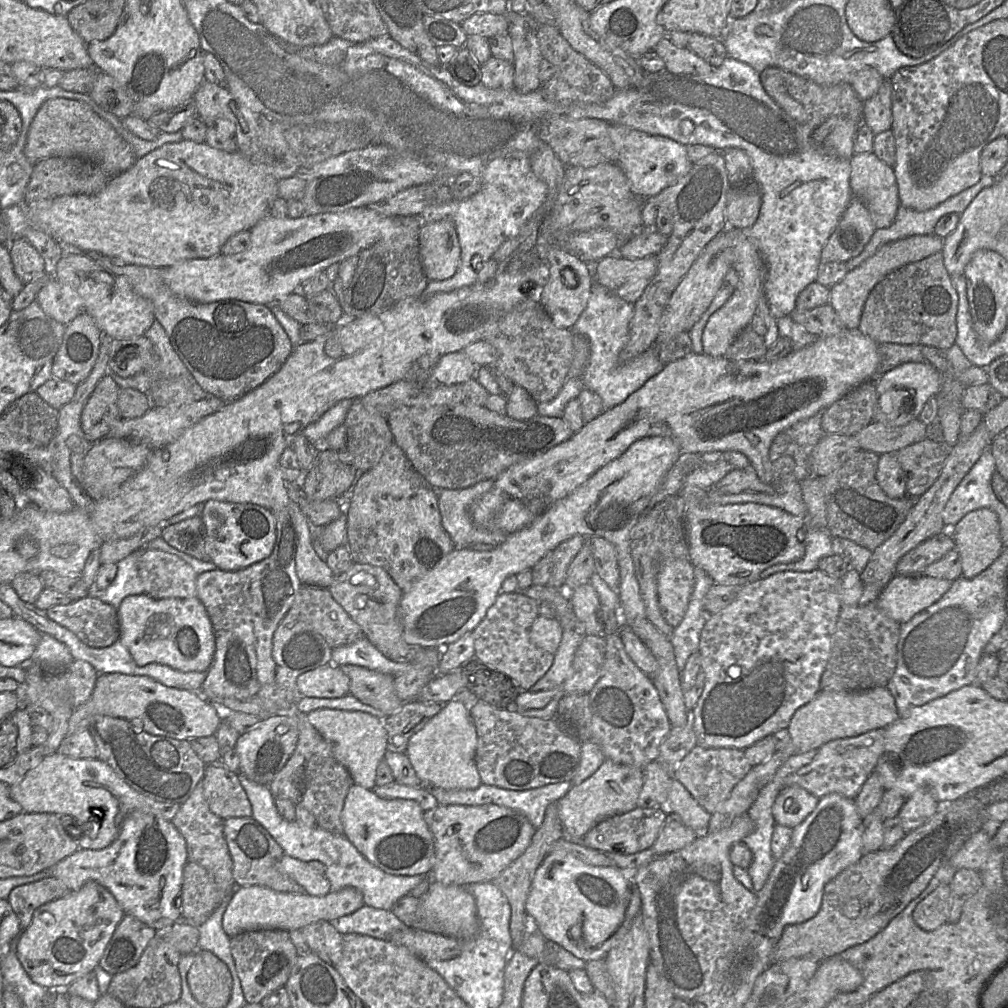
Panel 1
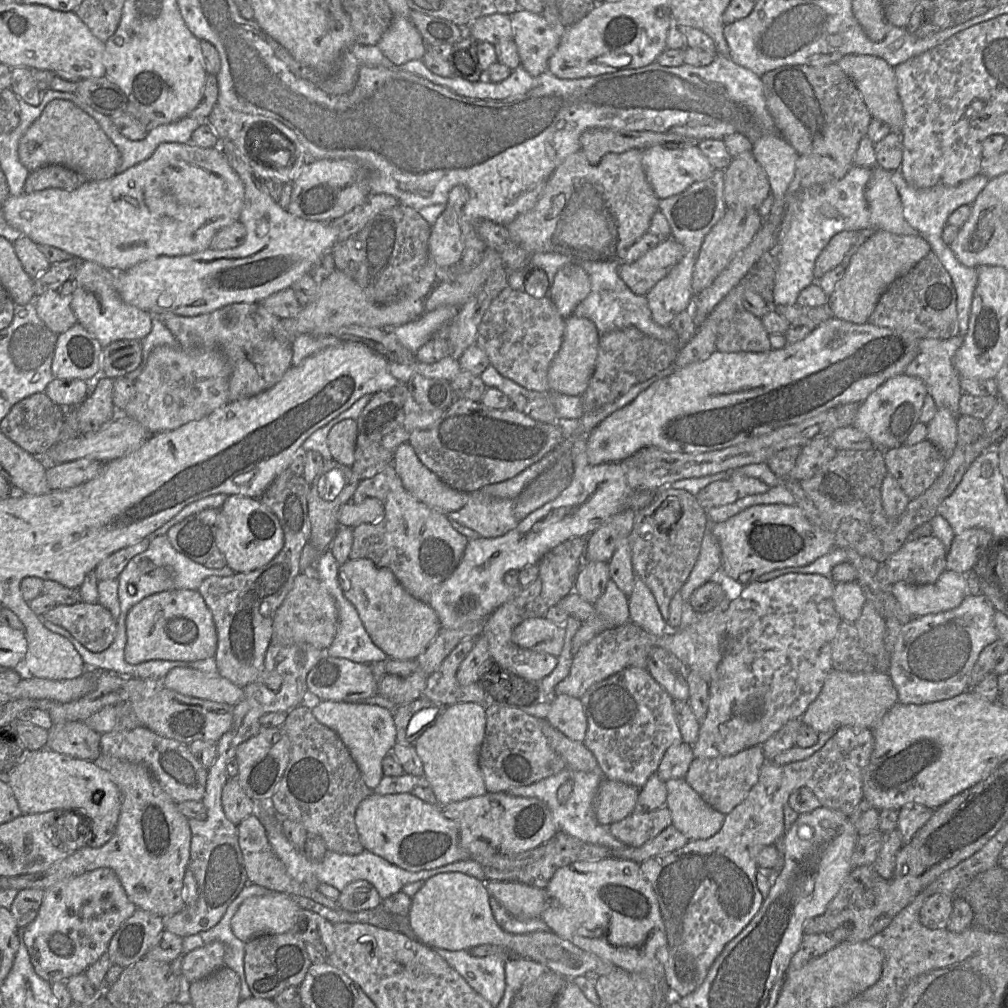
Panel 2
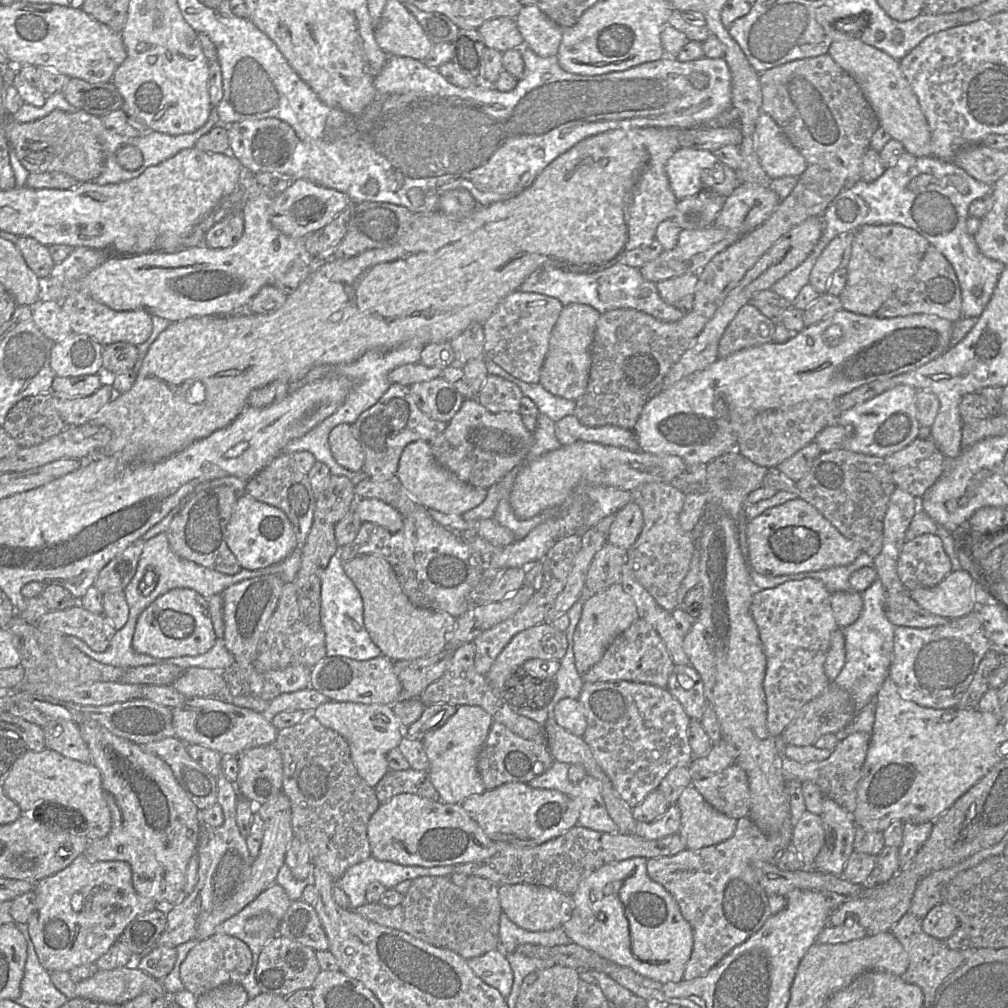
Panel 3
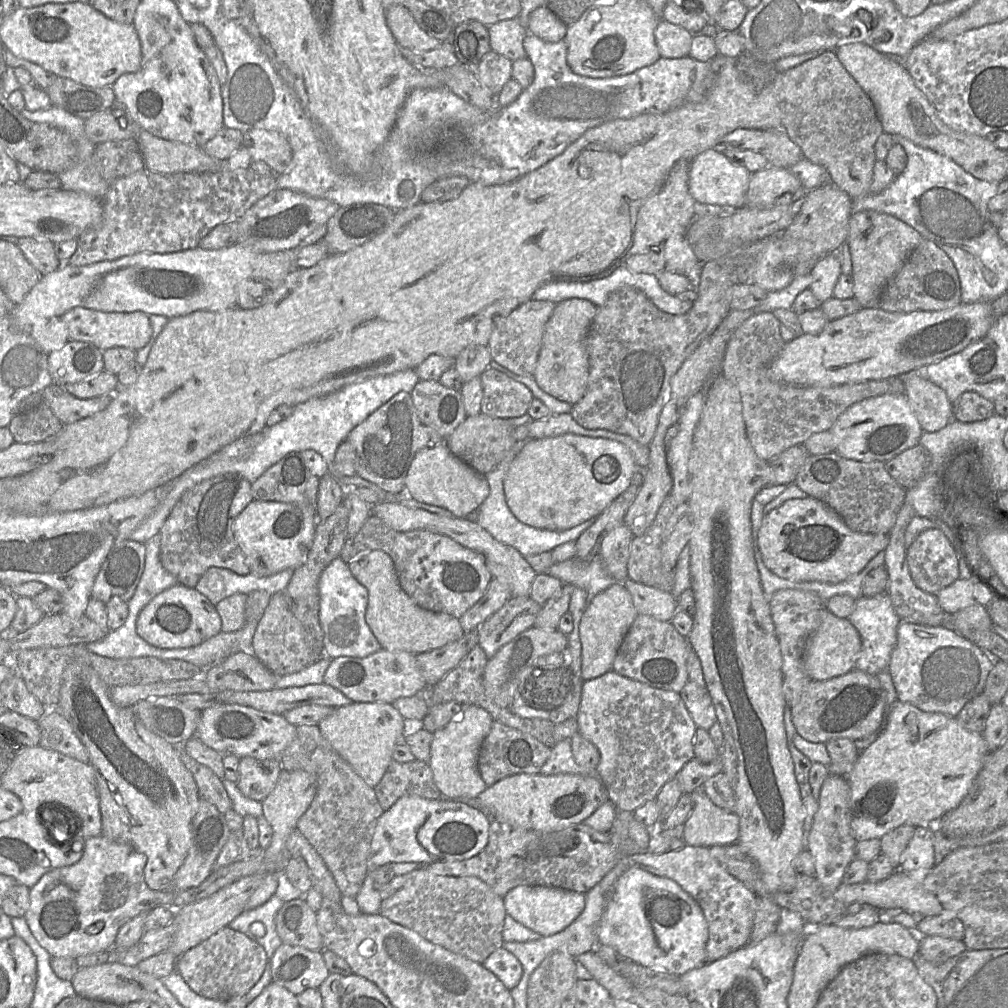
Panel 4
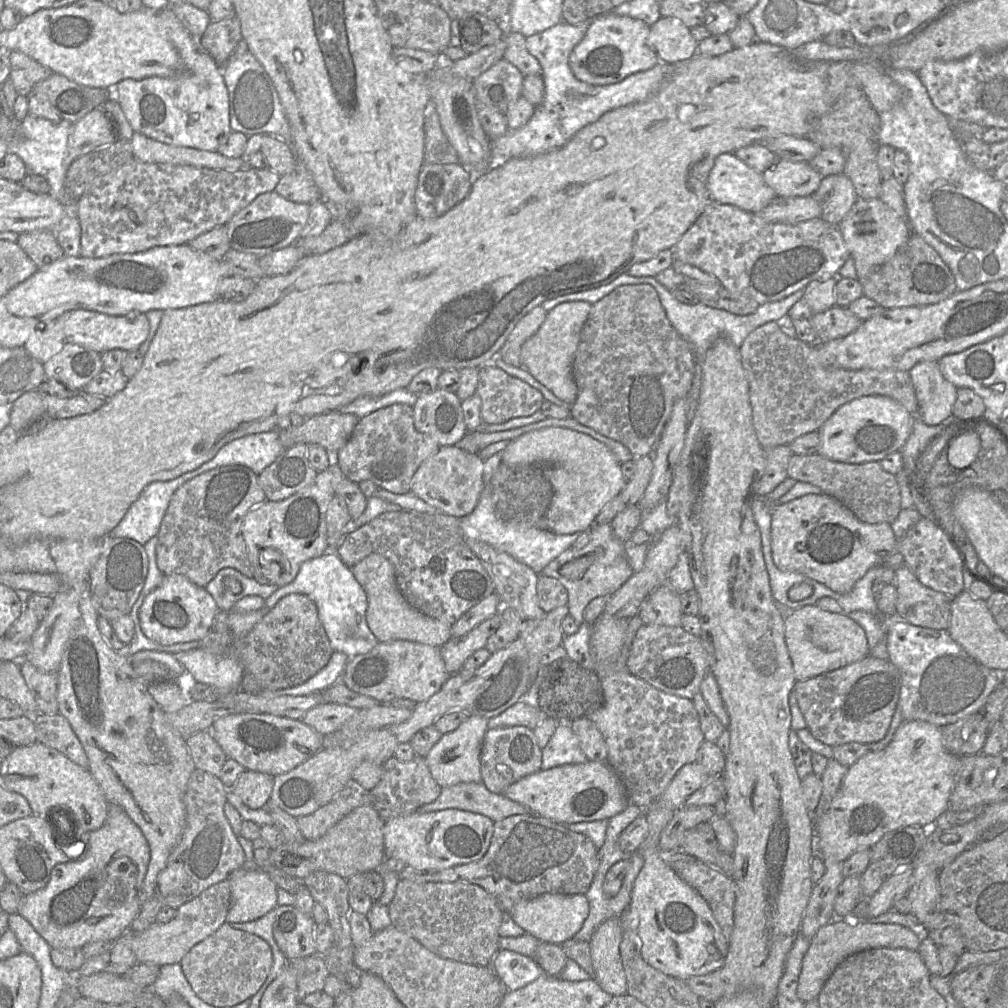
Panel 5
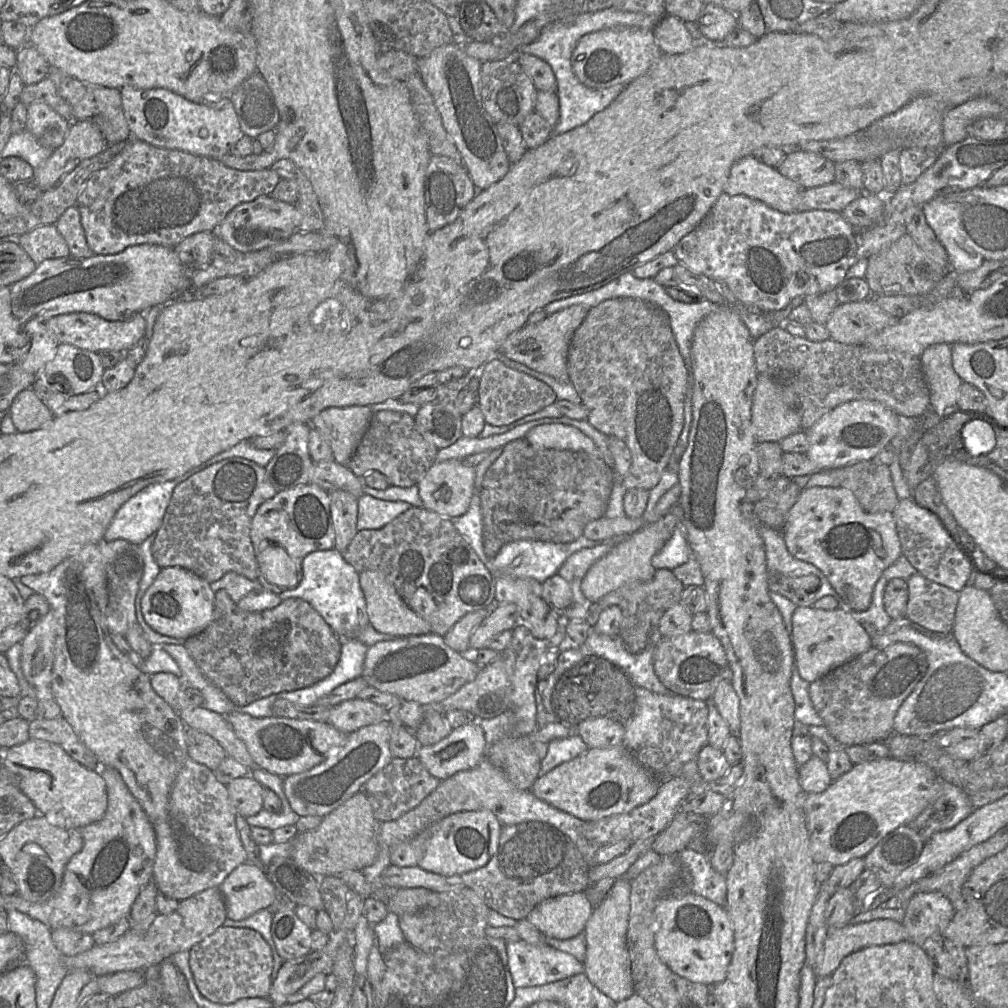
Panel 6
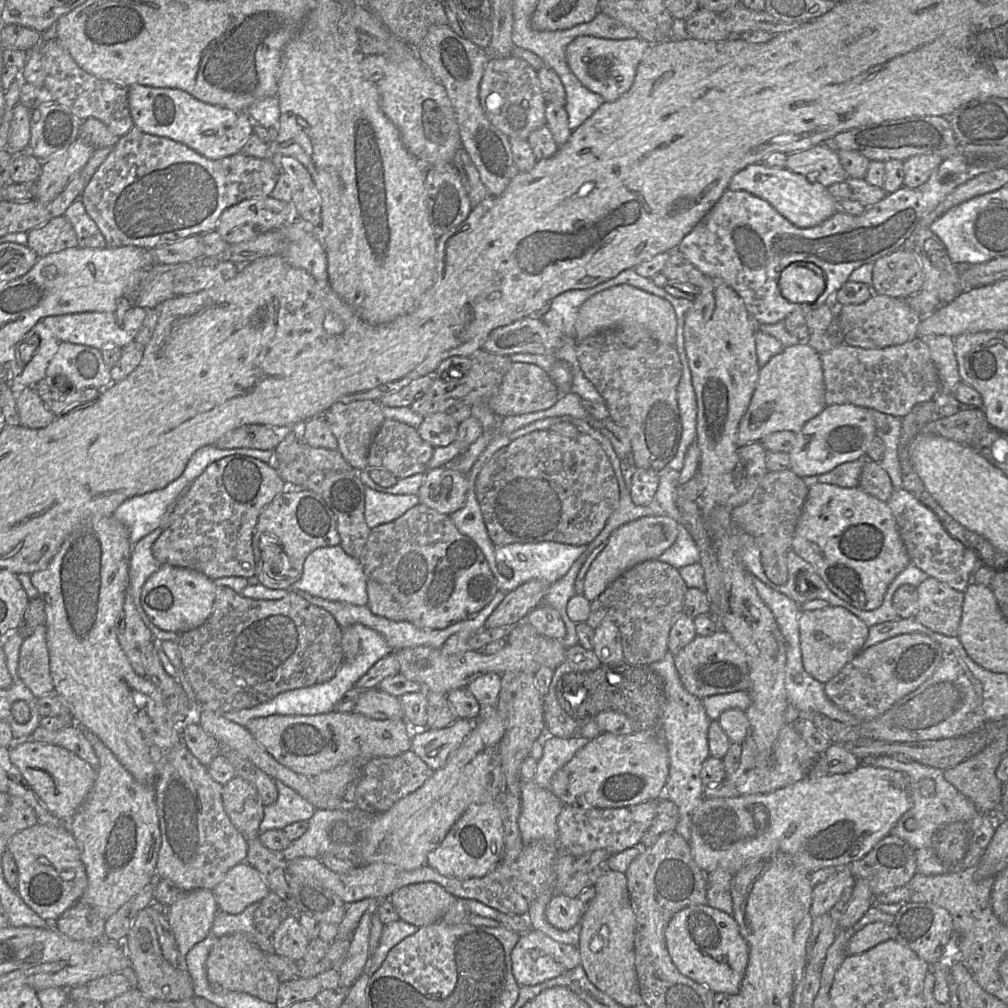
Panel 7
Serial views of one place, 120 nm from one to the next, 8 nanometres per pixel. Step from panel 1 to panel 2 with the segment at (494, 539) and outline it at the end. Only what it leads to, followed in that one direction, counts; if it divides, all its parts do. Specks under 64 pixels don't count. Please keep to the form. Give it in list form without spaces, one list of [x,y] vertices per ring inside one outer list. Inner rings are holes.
[[[481,490],[469,493],[468,501],[460,510],[447,513],[450,521],[468,527],[477,532],[483,538],[497,538],[515,529],[519,521],[513,511],[515,499],[492,498],[485,495]]]

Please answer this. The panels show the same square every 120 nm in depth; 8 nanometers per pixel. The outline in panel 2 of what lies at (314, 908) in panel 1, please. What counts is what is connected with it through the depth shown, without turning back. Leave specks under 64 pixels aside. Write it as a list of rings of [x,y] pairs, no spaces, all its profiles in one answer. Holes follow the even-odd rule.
[[[365,880],[349,883],[336,900],[337,905],[349,912],[374,909],[381,906],[382,899],[376,888]],[[270,891],[244,900],[231,920],[234,935],[244,943],[266,934],[283,934],[291,930],[299,905],[293,897]]]

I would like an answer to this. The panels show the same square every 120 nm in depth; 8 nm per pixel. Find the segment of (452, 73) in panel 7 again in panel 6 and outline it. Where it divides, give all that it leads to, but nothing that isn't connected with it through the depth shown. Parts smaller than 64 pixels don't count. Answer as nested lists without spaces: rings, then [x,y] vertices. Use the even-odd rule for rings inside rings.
[[[452,42],[419,58],[419,73],[474,185],[487,189],[507,174],[511,162],[498,134],[496,123],[483,107],[480,94],[482,64],[479,59],[467,55],[463,45]]]

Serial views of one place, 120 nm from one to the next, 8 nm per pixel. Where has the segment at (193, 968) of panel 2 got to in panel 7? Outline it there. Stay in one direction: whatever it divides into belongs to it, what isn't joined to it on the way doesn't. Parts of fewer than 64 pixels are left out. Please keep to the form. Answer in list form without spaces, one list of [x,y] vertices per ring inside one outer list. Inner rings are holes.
[[[242,934],[225,935],[211,949],[206,962],[207,980],[217,994],[242,992],[276,1003],[281,981],[266,964],[265,953]]]

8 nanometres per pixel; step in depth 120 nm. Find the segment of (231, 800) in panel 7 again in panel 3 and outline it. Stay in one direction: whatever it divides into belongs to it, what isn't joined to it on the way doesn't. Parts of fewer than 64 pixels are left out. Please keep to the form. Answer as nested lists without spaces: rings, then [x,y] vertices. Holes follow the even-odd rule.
[[[274,744],[245,750],[237,759],[239,773],[235,787],[242,798],[263,805],[281,792],[283,763]]]

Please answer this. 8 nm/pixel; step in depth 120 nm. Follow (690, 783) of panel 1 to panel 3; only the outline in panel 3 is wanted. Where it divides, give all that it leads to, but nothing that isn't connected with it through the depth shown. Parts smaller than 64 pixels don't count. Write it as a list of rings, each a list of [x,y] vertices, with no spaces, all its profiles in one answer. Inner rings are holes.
[[[734,763],[707,778],[693,780],[691,785],[719,812],[735,819],[749,815],[749,780],[738,764]]]

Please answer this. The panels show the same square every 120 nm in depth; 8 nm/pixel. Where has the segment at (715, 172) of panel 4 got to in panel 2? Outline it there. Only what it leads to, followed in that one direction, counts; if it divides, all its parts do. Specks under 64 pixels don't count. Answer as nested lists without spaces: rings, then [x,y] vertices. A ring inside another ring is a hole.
[[[697,144],[680,147],[655,145],[643,150],[642,165],[645,175],[659,199],[679,194],[694,182],[709,178],[715,168]]]

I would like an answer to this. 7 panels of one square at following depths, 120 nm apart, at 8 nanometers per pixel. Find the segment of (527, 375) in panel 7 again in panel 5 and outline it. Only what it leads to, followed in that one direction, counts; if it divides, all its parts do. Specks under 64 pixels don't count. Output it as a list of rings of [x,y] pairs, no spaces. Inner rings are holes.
[[[493,365],[479,368],[476,394],[481,399],[481,418],[485,424],[499,424],[512,418],[531,416],[541,409],[545,401],[540,391]]]

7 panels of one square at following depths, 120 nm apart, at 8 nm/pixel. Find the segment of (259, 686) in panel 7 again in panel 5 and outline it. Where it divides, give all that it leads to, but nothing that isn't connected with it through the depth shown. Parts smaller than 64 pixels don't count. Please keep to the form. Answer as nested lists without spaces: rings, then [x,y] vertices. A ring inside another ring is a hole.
[[[298,593],[281,598],[242,638],[235,638],[231,632],[228,612],[219,610],[207,634],[199,641],[199,647],[216,655],[234,656],[244,672],[252,674],[263,690],[280,690],[303,684],[326,666],[334,652],[315,603]]]

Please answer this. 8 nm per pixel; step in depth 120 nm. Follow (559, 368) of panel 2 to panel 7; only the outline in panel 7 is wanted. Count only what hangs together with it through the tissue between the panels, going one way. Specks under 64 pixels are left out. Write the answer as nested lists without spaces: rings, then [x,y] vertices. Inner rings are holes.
[[[525,317],[494,329],[482,345],[486,352],[510,356],[518,353],[553,353],[562,346],[562,334],[541,318]]]

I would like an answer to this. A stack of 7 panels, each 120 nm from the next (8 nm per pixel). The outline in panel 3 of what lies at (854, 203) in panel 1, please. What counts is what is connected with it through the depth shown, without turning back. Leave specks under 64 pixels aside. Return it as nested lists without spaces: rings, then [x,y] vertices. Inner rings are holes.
[[[844,236],[835,237],[817,258],[810,273],[810,284],[820,294],[827,292],[832,274],[840,267],[845,250]]]

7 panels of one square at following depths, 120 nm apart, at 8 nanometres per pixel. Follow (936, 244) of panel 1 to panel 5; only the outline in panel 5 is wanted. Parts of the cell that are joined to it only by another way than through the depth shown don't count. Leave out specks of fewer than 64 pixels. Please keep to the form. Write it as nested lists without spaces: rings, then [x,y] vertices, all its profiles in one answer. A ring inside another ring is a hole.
[[[879,197],[858,198],[838,225],[845,244],[854,259],[857,279],[866,279],[877,267],[888,261],[912,235],[907,221],[887,206]]]

